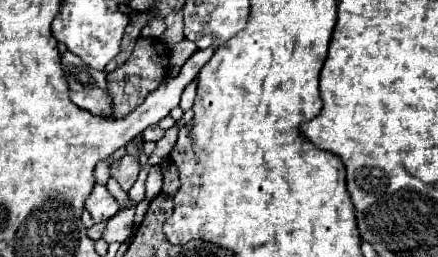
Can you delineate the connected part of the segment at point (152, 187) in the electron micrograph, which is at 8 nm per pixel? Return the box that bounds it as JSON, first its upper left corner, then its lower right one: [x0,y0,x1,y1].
[145,166,163,202]

